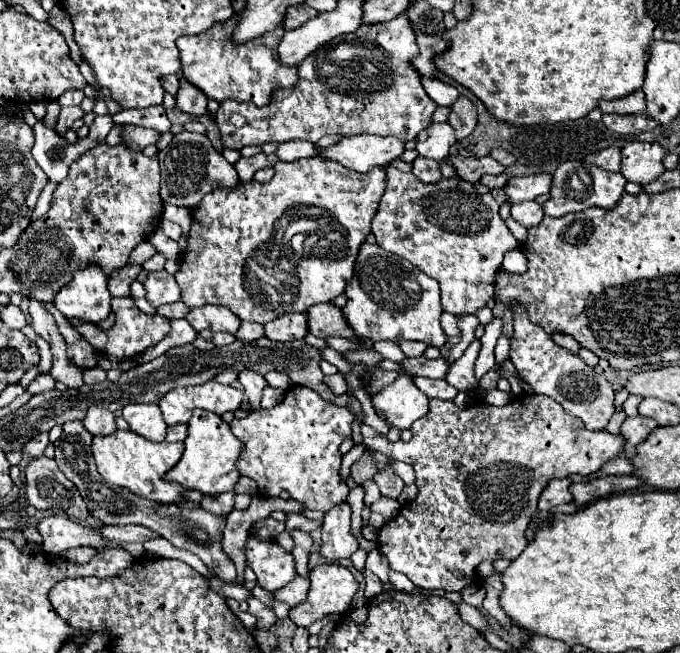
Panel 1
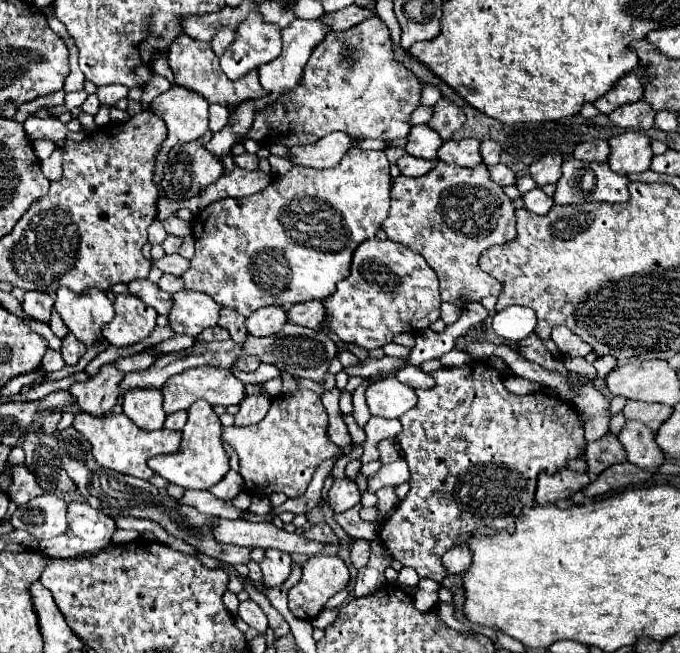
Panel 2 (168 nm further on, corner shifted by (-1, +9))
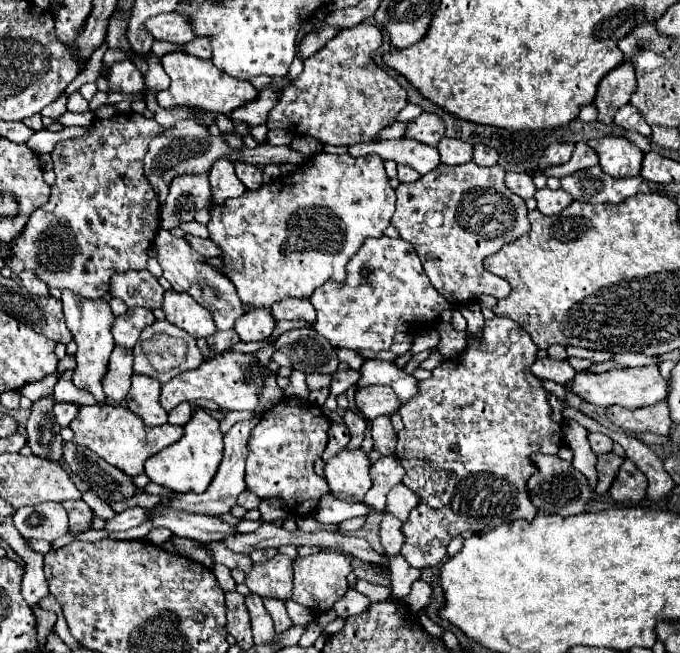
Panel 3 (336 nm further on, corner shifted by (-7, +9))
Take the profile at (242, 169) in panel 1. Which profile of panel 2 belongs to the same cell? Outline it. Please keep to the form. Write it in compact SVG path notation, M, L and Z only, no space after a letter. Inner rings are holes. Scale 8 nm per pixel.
M243 153L239 157L233 157L235 165L241 167L241 169L247 169L247 171L255 171L257 165L259 165L259 157L257 155L251 155L251 153Z

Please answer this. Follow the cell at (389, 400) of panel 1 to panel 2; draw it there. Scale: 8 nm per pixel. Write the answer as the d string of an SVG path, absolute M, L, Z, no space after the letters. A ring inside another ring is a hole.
M395 377L379 379L367 387L367 405L371 415L385 419L399 419L413 405L417 405L417 393L409 385L395 381Z

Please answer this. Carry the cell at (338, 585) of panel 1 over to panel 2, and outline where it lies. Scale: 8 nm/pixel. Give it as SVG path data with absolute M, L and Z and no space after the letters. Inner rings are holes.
M315 555L303 565L301 581L289 589L289 609L297 619L315 619L323 605L349 583L351 575L339 557Z

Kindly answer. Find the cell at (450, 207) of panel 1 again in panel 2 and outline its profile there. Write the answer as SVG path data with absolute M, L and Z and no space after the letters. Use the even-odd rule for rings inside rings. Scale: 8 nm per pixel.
M437 161L437 165L423 177L405 177L399 175L393 179L391 187L391 209L387 219L381 227L387 237L395 243L405 245L407 249L415 249L429 267L437 273L441 283L441 299L447 303L453 303L457 307L465 307L467 303L481 301L487 295L499 295L501 285L497 279L489 277L479 267L479 257L485 249L503 245L515 239L515 209L511 199L503 193L503 189L493 183L487 175L485 165L477 165L473 169L459 167L459 165L445 165L443 161Z

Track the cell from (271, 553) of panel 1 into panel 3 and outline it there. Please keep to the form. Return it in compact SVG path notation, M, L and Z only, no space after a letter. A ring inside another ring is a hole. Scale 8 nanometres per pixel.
M277 553L265 563L255 563L245 575L245 583L251 593L273 599L291 599L293 589L293 561L287 555Z

